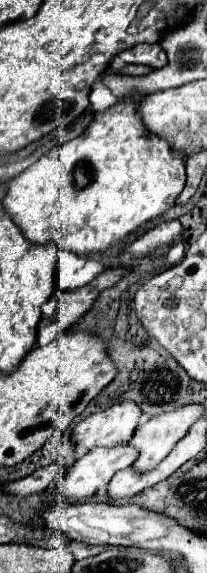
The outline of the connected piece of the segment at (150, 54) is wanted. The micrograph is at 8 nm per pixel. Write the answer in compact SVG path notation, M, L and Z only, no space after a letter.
M157 43L155 45L137 45L133 51L125 51L123 57L125 57L125 63L147 65L151 69L161 69L167 63L167 55L161 49L161 45Z

